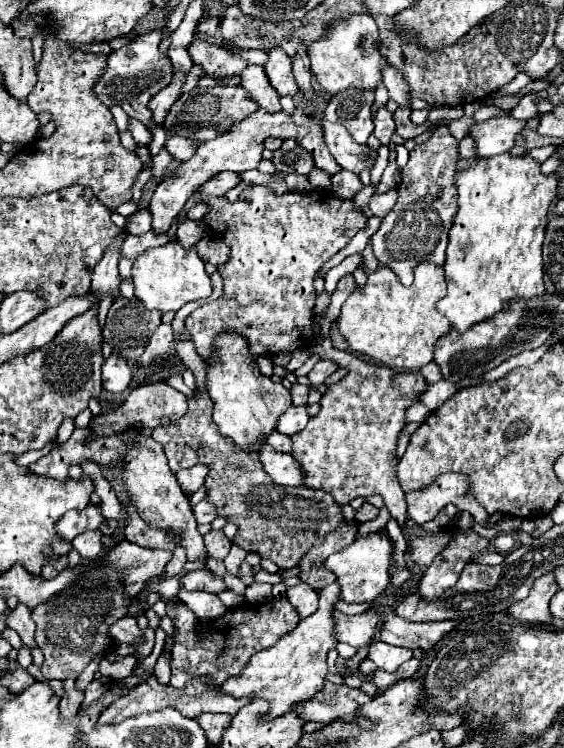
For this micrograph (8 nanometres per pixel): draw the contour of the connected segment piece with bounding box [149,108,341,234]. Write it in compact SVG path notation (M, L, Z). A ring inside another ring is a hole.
M259 108L257 112L253 112L249 118L245 118L243 122L235 122L233 128L215 138L205 142L191 160L185 160L177 174L163 180L151 200L149 212L153 214L153 230L159 232L167 232L171 222L175 220L175 216L183 210L185 202L193 196L193 192L205 184L205 180L209 180L211 176L223 172L223 170L231 170L231 172L245 172L251 168L257 168L257 164L261 162L261 152L263 152L263 140L269 136L281 136L281 138L295 138L301 142L301 146L315 158L317 168L321 168L323 172L327 172L329 176L341 172L341 166L333 160L333 156L329 156L329 148L325 148L325 140L323 140L323 132L321 132L321 120L313 114L309 114L305 108L297 108L293 114L287 112L265 112L263 108Z

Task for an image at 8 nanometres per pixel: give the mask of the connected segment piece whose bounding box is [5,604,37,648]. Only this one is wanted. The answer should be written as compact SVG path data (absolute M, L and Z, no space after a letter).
M19 604L7 618L5 618L5 624L7 628L13 628L25 646L29 648L35 648L35 624L31 620L31 610L25 608L25 604Z

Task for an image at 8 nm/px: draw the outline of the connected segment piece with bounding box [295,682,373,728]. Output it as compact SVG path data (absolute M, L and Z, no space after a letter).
M325 682L325 688L321 692L317 692L311 700L303 704L297 704L295 710L301 714L305 722L315 720L315 722L329 724L333 720L349 720L361 724L361 728L371 728L373 722L365 720L357 712L357 708L361 708L361 704L369 700L371 698L363 690Z

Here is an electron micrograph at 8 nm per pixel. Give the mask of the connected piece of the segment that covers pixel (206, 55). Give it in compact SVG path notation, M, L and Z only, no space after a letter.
M195 40L189 44L187 50L191 60L199 64L211 78L217 78L217 80L231 78L233 74L241 74L249 66L249 62L243 60L241 56L233 54L223 46L215 46L209 42Z

